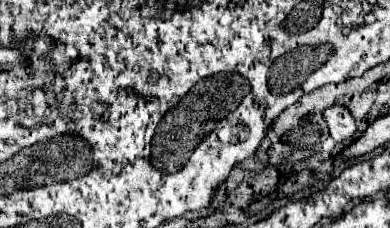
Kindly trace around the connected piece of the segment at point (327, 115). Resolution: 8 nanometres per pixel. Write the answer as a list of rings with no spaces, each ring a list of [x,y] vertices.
[[[334,106],[334,110],[332,110],[332,108],[326,108],[326,110],[324,110],[324,120],[326,120],[326,124],[328,124],[330,136],[332,136],[336,142],[350,140],[350,138],[354,136],[354,132],[357,131],[354,116],[350,114],[348,108],[342,108],[342,106]]]

